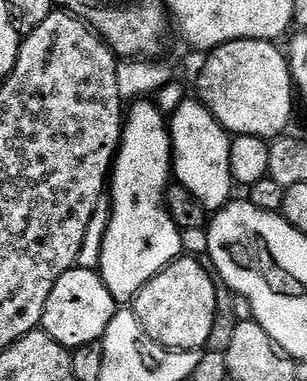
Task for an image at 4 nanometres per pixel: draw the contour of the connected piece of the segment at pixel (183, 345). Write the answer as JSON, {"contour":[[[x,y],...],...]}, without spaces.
{"contour":[[[183,255],[171,262],[133,298],[135,318],[145,327],[149,339],[172,351],[199,351],[213,330],[217,291],[213,279],[194,256]]]}

